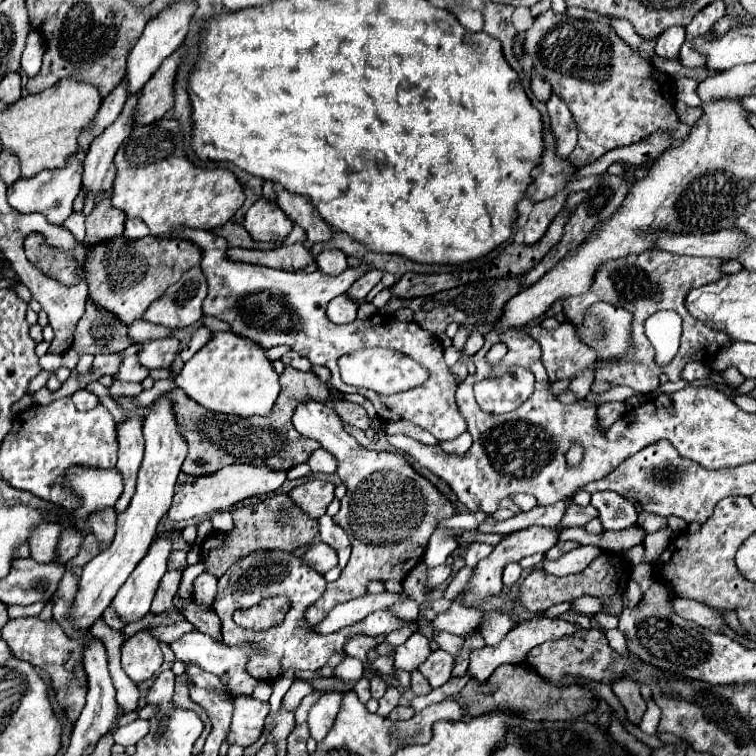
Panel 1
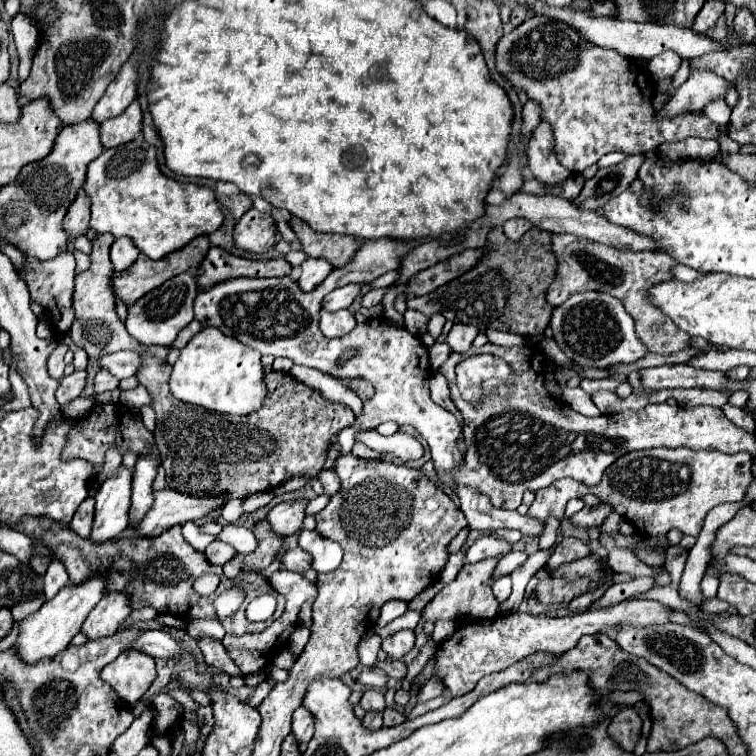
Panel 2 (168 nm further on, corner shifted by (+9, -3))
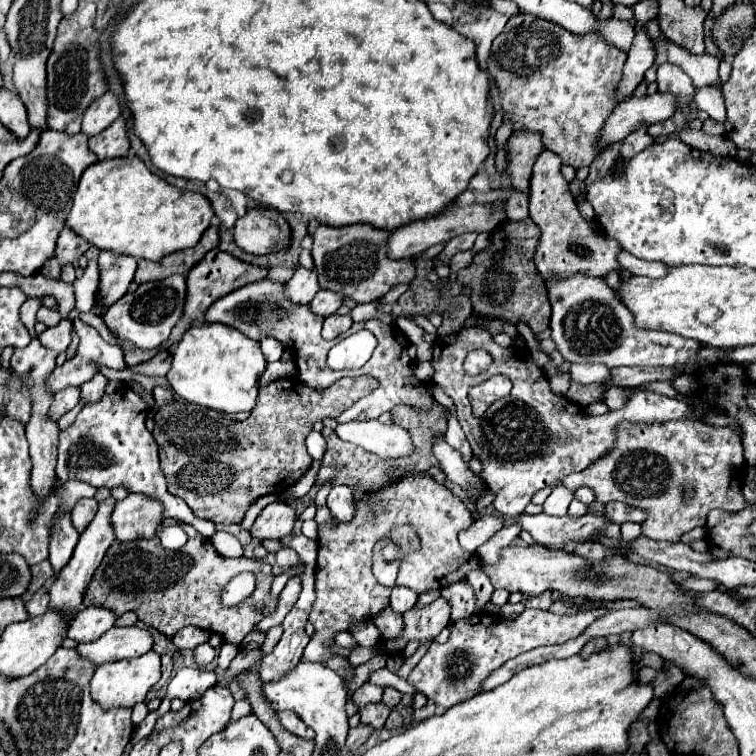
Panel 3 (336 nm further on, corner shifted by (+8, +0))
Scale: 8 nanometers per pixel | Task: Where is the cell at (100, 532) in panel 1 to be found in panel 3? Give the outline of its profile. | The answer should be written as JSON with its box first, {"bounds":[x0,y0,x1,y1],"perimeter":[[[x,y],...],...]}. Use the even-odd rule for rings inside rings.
{"bounds":[71,499,97,533],"perimeter":[[[79,499],[75,503],[75,507],[71,509],[71,517],[73,517],[73,523],[75,523],[75,529],[81,533],[95,517],[97,513],[97,499]]]}

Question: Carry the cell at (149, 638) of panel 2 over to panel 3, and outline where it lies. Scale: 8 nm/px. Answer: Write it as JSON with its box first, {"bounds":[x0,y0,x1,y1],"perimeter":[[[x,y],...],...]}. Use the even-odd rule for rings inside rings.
{"bounds":[77,627,153,665],"perimeter":[[[111,627],[103,637],[91,643],[79,643],[77,651],[83,659],[103,665],[111,661],[121,661],[121,659],[131,659],[131,657],[141,657],[153,647],[153,637],[137,627]]]}

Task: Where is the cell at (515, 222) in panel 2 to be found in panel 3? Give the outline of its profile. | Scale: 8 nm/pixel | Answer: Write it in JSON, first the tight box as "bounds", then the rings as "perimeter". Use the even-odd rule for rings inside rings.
{"bounds":[505,191,529,221],"perimeter":[[[513,191],[507,201],[505,201],[505,209],[507,209],[507,217],[511,221],[523,221],[529,217],[527,211],[527,195],[523,195],[521,191]]]}

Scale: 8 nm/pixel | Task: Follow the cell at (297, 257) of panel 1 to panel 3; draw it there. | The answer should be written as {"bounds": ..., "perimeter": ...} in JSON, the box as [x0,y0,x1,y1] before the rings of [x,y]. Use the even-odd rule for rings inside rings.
{"bounds":[161,249,267,349],"perimeter":[[[213,249],[205,259],[201,259],[189,273],[187,273],[187,297],[185,297],[185,309],[183,309],[183,315],[179,319],[179,323],[173,327],[169,339],[161,345],[163,349],[165,347],[171,347],[175,343],[179,343],[181,335],[195,323],[195,321],[203,321],[205,317],[205,311],[211,307],[211,303],[215,303],[217,299],[221,299],[223,295],[247,285],[247,283],[255,283],[255,281],[261,281],[265,279],[267,271],[265,269],[259,269],[255,265],[249,265],[249,263],[243,263],[239,259],[235,259],[233,255],[229,253],[223,253],[219,249]]]}

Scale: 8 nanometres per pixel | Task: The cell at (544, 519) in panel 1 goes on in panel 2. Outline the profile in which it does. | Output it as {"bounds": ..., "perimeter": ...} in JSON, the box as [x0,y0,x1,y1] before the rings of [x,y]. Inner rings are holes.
{"bounds":[528,450,752,536],"perimeter":[[[636,450],[624,454],[606,470],[598,486],[582,486],[570,478],[558,480],[552,486],[536,492],[536,500],[528,508],[528,516],[540,522],[548,518],[564,520],[566,502],[570,498],[582,498],[586,494],[598,496],[610,504],[618,514],[628,520],[638,534],[656,536],[666,534],[670,528],[678,528],[682,534],[698,536],[708,510],[720,502],[740,502],[746,498],[748,486],[752,484],[752,462],[750,454],[718,454],[714,450]]]}

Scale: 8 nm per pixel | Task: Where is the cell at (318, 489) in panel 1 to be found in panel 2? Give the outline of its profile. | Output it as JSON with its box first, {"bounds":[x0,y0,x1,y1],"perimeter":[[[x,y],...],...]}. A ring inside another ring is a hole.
{"bounds":[266,498,308,536],"perimeter":[[[298,498],[294,502],[292,500],[280,502],[268,512],[266,518],[274,532],[282,536],[292,536],[302,530],[302,522],[306,518],[306,506],[308,506],[308,500],[304,498]]]}

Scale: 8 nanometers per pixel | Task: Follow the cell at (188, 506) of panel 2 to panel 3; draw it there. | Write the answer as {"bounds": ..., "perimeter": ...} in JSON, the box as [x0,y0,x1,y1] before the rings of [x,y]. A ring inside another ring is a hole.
{"bounds":[111,495,163,541],"perimeter":[[[127,495],[123,501],[117,501],[111,513],[111,525],[115,539],[135,541],[151,539],[157,531],[157,525],[163,519],[163,507],[157,499],[147,499],[145,495]]]}

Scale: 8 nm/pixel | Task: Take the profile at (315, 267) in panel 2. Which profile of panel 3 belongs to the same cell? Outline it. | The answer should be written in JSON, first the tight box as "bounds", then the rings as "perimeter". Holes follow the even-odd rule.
{"bounds":[285,267,319,305],"perimeter":[[[297,267],[295,275],[287,281],[285,297],[295,305],[305,305],[311,303],[317,291],[319,291],[319,283],[317,283],[315,269],[307,271],[305,267]]]}

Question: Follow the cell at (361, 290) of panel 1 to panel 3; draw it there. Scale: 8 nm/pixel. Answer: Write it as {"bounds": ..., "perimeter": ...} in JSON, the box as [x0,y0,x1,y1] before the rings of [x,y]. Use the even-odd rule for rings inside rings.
{"bounds":[309,291,343,317],"perimeter":[[[319,291],[309,303],[309,307],[311,307],[311,313],[327,317],[327,315],[333,315],[341,307],[341,303],[343,303],[343,295],[335,295],[333,291]]]}

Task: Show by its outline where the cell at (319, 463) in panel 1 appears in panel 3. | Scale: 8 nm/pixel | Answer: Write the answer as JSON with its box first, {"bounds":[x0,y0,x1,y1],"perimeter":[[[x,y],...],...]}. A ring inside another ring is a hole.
{"bounds":[327,485,355,521],"perimeter":[[[335,485],[327,497],[327,507],[337,521],[351,521],[355,517],[355,503],[351,501],[351,489]]]}

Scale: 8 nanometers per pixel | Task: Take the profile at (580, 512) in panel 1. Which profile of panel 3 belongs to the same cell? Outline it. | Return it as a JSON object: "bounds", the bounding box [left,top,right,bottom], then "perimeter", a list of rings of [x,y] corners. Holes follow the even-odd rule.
{"bounds":[605,501,647,525],"perimeter":[[[611,501],[607,503],[605,507],[605,517],[611,519],[613,523],[621,525],[621,523],[627,523],[627,521],[633,521],[633,523],[643,523],[647,519],[647,513],[637,509],[637,507],[631,507],[627,503],[619,503],[619,501]]]}

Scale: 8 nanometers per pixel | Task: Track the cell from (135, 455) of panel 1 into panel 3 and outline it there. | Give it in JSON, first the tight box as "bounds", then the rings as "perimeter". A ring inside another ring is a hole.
{"bounds":[49,497,115,623],"perimeter":[[[109,497],[107,501],[103,501],[99,505],[99,511],[95,515],[95,519],[89,523],[89,527],[81,533],[79,537],[79,543],[73,551],[73,557],[69,559],[69,563],[61,569],[61,573],[55,577],[55,581],[49,585],[49,609],[51,611],[57,611],[59,615],[63,615],[63,619],[69,623],[73,621],[75,613],[79,613],[81,605],[83,605],[83,595],[89,587],[89,581],[95,573],[95,569],[99,567],[105,551],[109,549],[109,545],[115,541],[115,535],[111,531],[111,523],[109,523],[109,517],[111,517],[111,507],[115,505],[115,499]]]}

